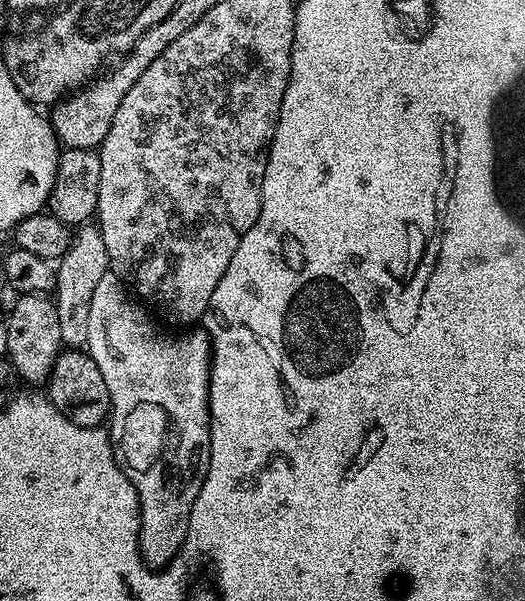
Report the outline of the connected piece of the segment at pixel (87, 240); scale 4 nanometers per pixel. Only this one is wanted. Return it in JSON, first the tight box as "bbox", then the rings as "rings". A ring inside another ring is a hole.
{"bbox":[53,224,109,348],"rings":[[[84,224],[72,236],[71,246],[58,260],[56,266],[53,300],[57,311],[58,327],[66,348],[86,346],[91,298],[99,280],[107,270],[109,270],[109,263],[108,253],[105,251],[105,239],[101,239],[98,228],[94,224]]]}

